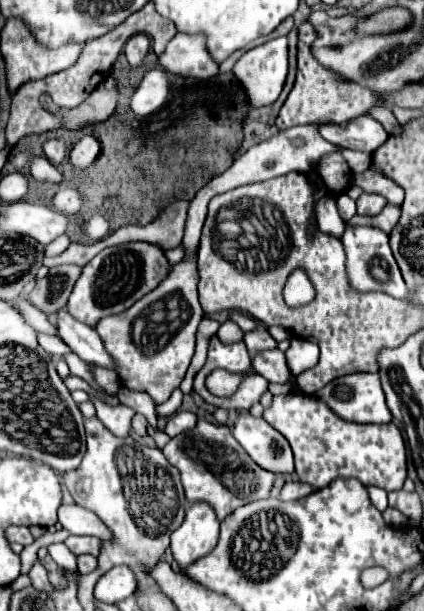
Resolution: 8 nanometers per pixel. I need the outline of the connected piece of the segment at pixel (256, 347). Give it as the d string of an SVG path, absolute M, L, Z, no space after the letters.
M258 326L254 332L246 332L244 336L244 344L248 348L250 358L254 358L254 354L260 354L264 350L274 350L278 348L278 342L268 334L268 330L264 326Z

